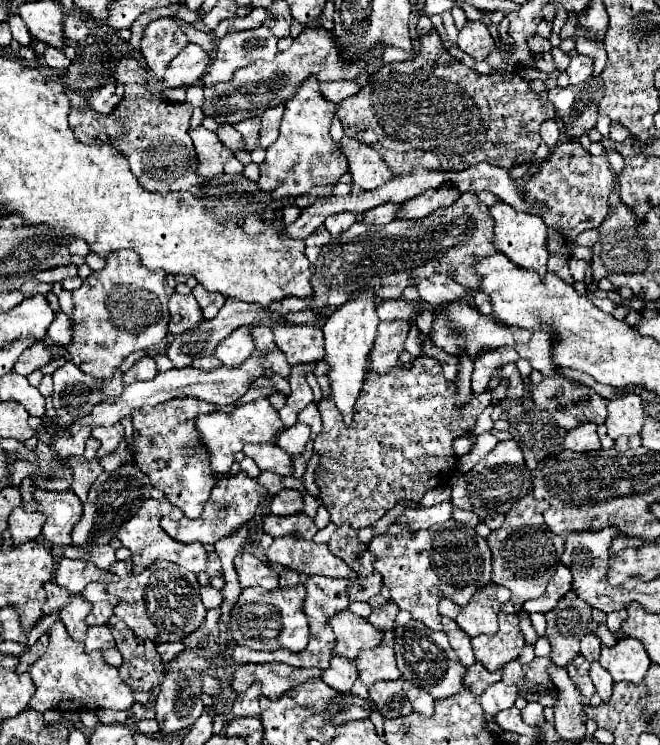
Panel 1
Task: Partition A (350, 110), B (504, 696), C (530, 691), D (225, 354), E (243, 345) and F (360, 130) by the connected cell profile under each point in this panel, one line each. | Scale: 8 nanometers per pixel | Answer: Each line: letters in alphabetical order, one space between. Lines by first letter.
A F
B
C
D E

